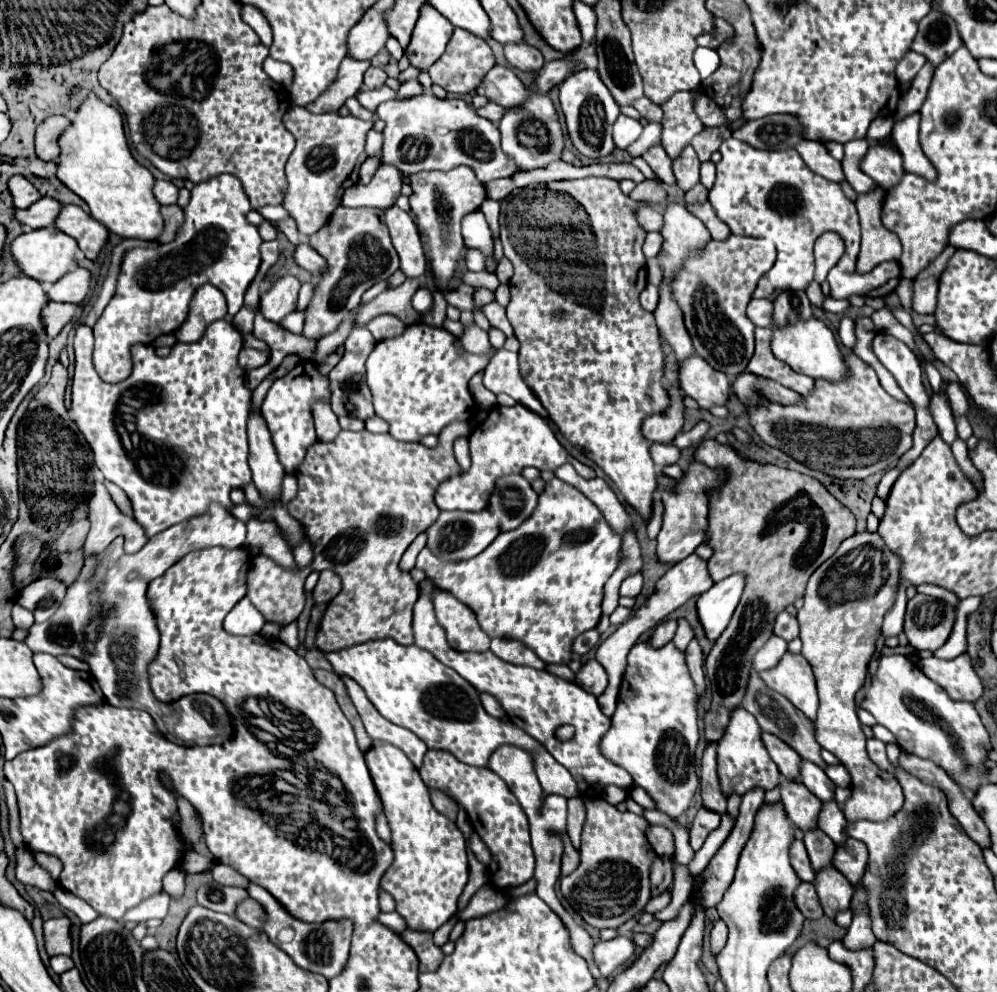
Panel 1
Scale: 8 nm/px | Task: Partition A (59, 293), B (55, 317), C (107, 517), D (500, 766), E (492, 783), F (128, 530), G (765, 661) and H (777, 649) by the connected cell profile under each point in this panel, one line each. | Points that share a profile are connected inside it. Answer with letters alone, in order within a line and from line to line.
A
B
C F
D
E
G H

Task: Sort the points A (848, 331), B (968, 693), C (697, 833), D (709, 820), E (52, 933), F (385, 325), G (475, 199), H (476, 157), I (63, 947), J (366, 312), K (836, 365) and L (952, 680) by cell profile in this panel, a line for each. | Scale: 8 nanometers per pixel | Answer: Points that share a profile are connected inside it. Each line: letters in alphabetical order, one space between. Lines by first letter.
A
B L
C D
E I
F
G
H
J
K

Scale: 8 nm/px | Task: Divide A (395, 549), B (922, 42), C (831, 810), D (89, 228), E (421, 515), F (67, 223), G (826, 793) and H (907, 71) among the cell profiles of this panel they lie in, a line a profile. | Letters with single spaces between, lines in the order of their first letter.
A E
B
C
D F
G
H

